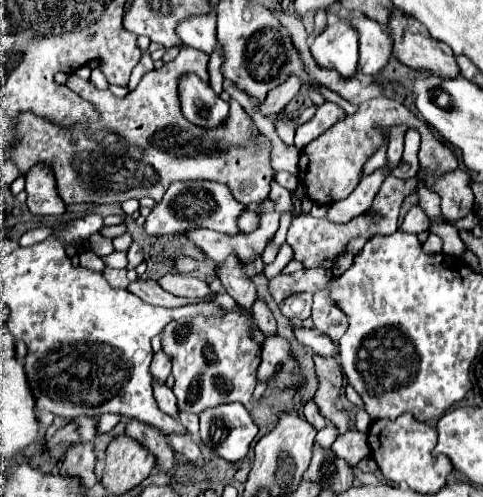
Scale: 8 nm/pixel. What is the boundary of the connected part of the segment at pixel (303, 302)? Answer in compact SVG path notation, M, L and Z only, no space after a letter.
M295 293L295 295L289 295L287 299L283 299L279 303L279 309L289 321L301 323L311 315L311 305L313 305L311 293Z

